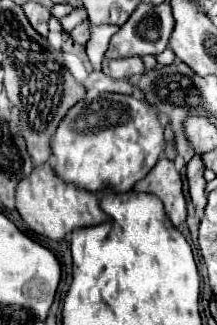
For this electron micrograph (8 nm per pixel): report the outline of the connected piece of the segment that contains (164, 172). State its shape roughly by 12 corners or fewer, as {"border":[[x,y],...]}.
{"border":[[160,158],[132,192],[158,196],[176,228],[186,222],[182,180]]}

